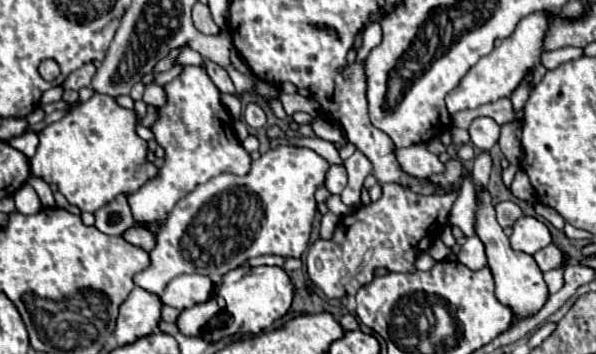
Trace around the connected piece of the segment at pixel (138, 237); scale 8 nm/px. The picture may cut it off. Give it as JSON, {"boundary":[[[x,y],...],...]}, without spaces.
{"boundary":[[[125,231],[123,239],[147,253],[155,249],[155,233],[153,231]]]}

